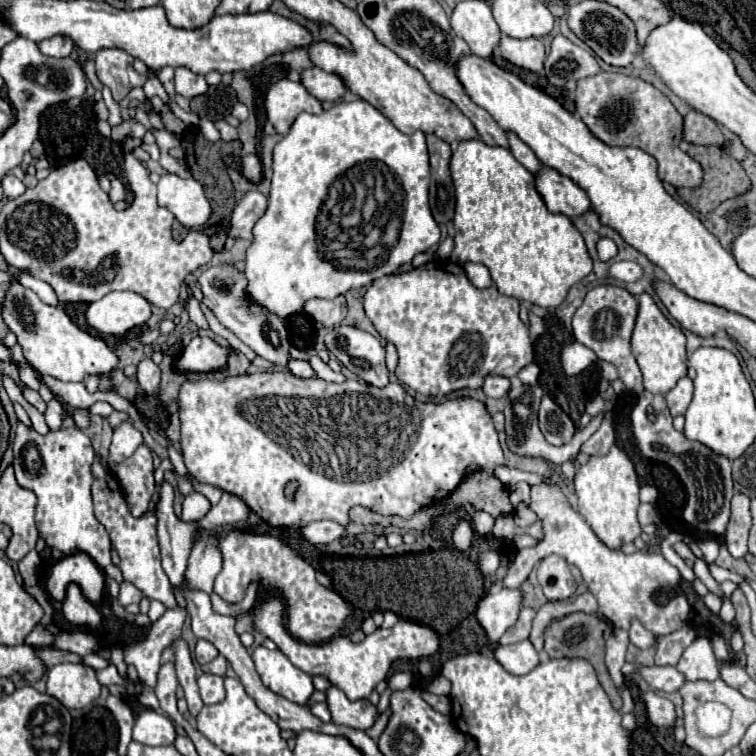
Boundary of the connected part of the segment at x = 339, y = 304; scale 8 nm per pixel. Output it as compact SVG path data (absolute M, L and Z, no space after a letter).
M336 296L332 300L308 300L304 304L304 310L314 321L320 322L326 328L338 326L346 318L346 300L344 296Z

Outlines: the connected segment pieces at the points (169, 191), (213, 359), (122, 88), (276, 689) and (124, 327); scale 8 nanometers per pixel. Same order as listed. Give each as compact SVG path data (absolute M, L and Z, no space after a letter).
M166 172L158 182L158 202L160 206L168 208L176 216L176 220L182 222L182 226L188 226L188 228L198 228L210 218L210 202L204 196L202 184L194 178L180 178L178 174Z
M198 335L184 348L180 358L174 362L178 372L214 372L226 366L226 358L232 350L226 350L206 336Z
M104 48L96 52L96 76L112 90L112 98L120 102L132 86L144 84L144 78L132 68L134 58L118 48Z
M258 646L252 654L252 660L266 688L294 704L308 706L308 700L314 692L312 678L296 668L286 654L282 654L280 650Z
M110 292L102 300L96 300L86 310L86 322L98 330L100 334L112 334L112 336L124 336L130 328L142 326L150 318L150 304L136 292Z

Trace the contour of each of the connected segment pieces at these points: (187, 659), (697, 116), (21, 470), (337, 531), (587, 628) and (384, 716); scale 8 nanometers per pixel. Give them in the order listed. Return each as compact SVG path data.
M178 638L174 644L174 662L176 662L176 678L186 694L186 700L188 700L188 710L192 716L198 716L204 702L200 698L200 692L198 692L198 684L196 684L196 674L194 674L194 664L192 664L192 656L190 656L190 650L188 650L188 644Z
M690 110L684 116L684 140L690 144L702 144L702 146L722 146L724 144L720 126L712 118L696 110Z
M18 422L16 428L16 450L14 450L14 470L20 486L32 490L38 498L36 504L36 526L40 536L46 540L50 548L58 548L60 552L88 554L108 578L114 578L119 584L123 576L118 566L110 560L110 538L104 526L96 520L92 508L92 474L90 464L94 460L94 448L90 438L80 428L60 428L56 432L48 432L40 436L30 426Z
M320 520L320 522L310 522L308 526L300 528L300 532L312 544L330 544L344 536L346 526L330 520Z
M572 612L572 614L566 614L562 618L556 618L548 624L548 628L544 630L544 652L550 656L550 658L584 658L588 660L596 674L598 674L598 680L604 688L604 692L608 694L612 706L616 710L622 708L622 698L618 694L618 688L614 686L606 666L604 666L604 630L606 630L606 622L604 620L598 620L598 616L594 614L584 614L584 612Z
M388 708L379 716L374 726L368 729L366 733L373 739L379 738L379 736L383 733L384 729L386 728L390 716L391 716L391 711Z

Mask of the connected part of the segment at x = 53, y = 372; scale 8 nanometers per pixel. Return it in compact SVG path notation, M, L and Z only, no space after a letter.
M16 280L10 282L10 288L4 296L2 318L6 326L16 334L26 360L38 374L48 374L64 382L82 382L90 374L110 374L118 364L116 354L106 346L102 338L80 330L68 318L64 308L42 304L36 292L24 288Z

